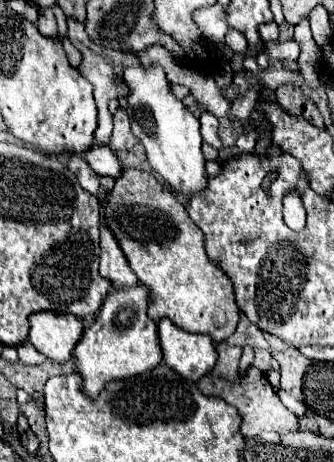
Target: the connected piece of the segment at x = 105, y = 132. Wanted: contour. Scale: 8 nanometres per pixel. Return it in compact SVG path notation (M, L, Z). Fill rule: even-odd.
M67 19L67 25L69 25L69 31L67 31L67 35L69 35L69 39L71 39L71 43L81 51L81 55L83 55L83 61L79 63L79 73L87 79L87 81L91 81L93 83L93 87L95 87L95 101L97 101L97 109L99 109L99 127L97 127L97 131L95 131L95 141L97 141L97 145L107 145L109 143L109 137L111 137L111 127L113 127L113 123L111 123L111 113L109 113L109 109L107 109L107 103L109 103L109 99L117 99L119 95L127 95L129 93L129 89L127 89L127 85L121 81L121 83L117 83L117 75L113 73L113 65L115 63L119 63L119 65L123 65L123 67L129 67L129 65L139 65L139 59L133 55L133 53L121 53L121 51L115 51L115 49L107 49L107 47L101 47L101 45L95 45L95 43L91 43L91 39L87 37L87 33L85 33L85 27L83 25L79 25L77 21L73 21L73 19Z

